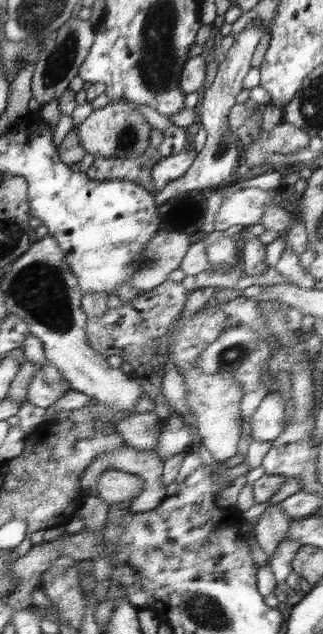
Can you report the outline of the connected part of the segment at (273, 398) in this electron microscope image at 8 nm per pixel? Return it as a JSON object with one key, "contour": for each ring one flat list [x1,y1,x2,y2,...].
{"contour":[[278,391,268,393,251,419,250,436,257,442,273,442,284,430,284,400]]}

